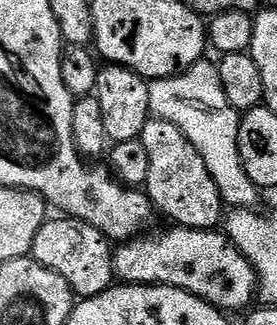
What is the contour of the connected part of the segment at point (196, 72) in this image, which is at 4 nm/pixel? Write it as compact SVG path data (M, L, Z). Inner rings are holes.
M203 61L192 65L180 75L171 79L149 80L148 101L151 112L159 119L166 119L200 153L212 181L216 181L216 189L220 189L220 197L227 208L254 207L258 203L260 188L248 177L240 157L238 134L242 120L240 113L228 101L224 94L224 85L220 85L220 73L217 62Z

